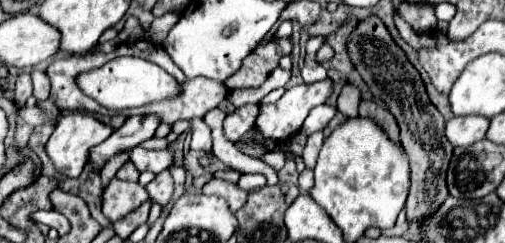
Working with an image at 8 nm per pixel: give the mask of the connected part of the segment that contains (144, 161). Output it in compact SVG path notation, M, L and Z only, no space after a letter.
M137 146L129 152L129 160L135 164L135 168L139 172L149 170L149 172L155 172L155 174L167 170L173 164L173 156L171 156L169 148L165 148L165 150L145 150L145 148Z

